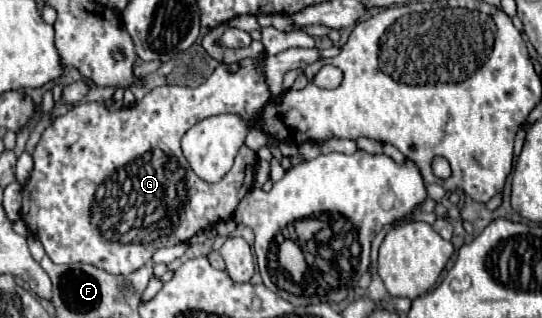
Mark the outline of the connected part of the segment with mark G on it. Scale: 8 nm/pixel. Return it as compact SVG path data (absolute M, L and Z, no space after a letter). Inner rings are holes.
M265 51L257 59L241 59L239 69L231 71L229 65L219 63L211 77L195 87L157 87L137 101L133 107L109 113L105 103L79 103L65 115L57 117L43 133L33 151L35 167L31 179L23 187L21 219L31 233L39 235L47 255L53 263L91 263L113 275L129 275L141 265L149 263L153 253L163 247L161 239L167 239L167 247L177 245L193 237L207 225L227 221L233 217L239 201L249 193L255 179L257 153L249 147L241 147L231 171L217 183L205 183L189 167L181 153L181 137L195 123L209 115L237 113L245 119L253 119L257 109L269 101L269 85L261 71Z

